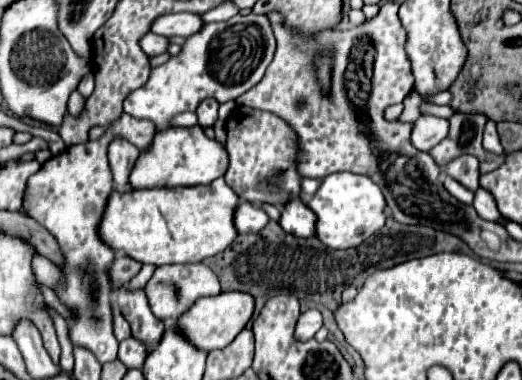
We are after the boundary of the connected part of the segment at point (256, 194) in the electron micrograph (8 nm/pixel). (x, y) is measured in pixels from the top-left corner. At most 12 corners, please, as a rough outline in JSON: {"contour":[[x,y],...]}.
{"contour":[[272,112],[228,118],[226,184],[252,204],[300,194],[296,134]]}

